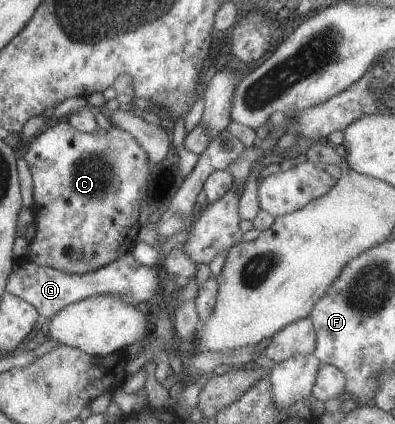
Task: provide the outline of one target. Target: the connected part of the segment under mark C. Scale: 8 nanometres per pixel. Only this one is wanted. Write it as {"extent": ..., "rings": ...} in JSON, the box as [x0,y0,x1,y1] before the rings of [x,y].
{"extent":[25,122,150,275],"rings":[[[70,122],[40,133],[29,146],[25,160],[31,170],[36,208],[36,236],[31,241],[30,258],[40,266],[52,267],[71,275],[81,275],[124,257],[134,246],[138,232],[138,202],[145,201],[144,186],[150,164],[142,146],[125,130],[111,125],[108,130],[82,132]]]}

